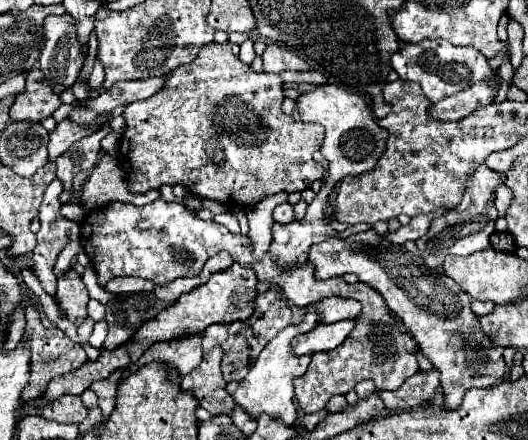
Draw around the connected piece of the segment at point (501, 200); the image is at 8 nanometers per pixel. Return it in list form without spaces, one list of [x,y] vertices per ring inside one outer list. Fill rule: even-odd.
[[[500,184],[497,187],[496,198],[495,198],[495,207],[498,211],[499,217],[504,217],[506,211],[511,203],[512,192],[505,184]]]

